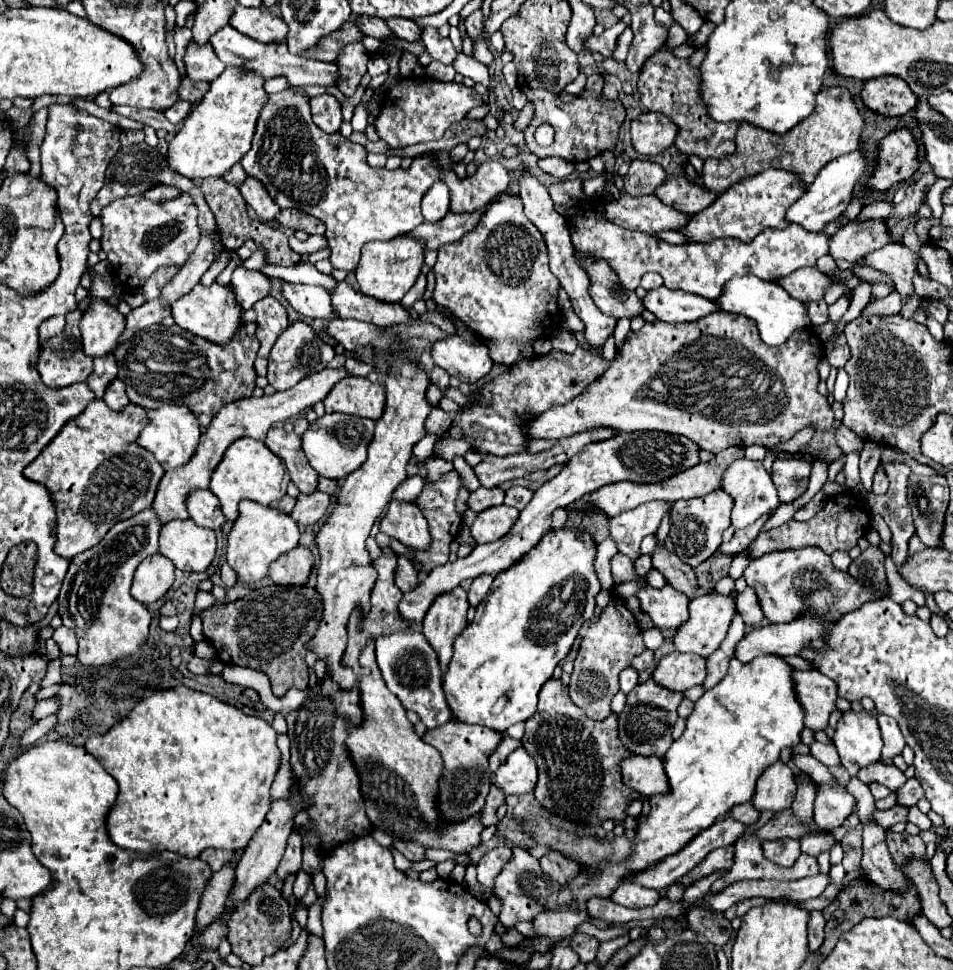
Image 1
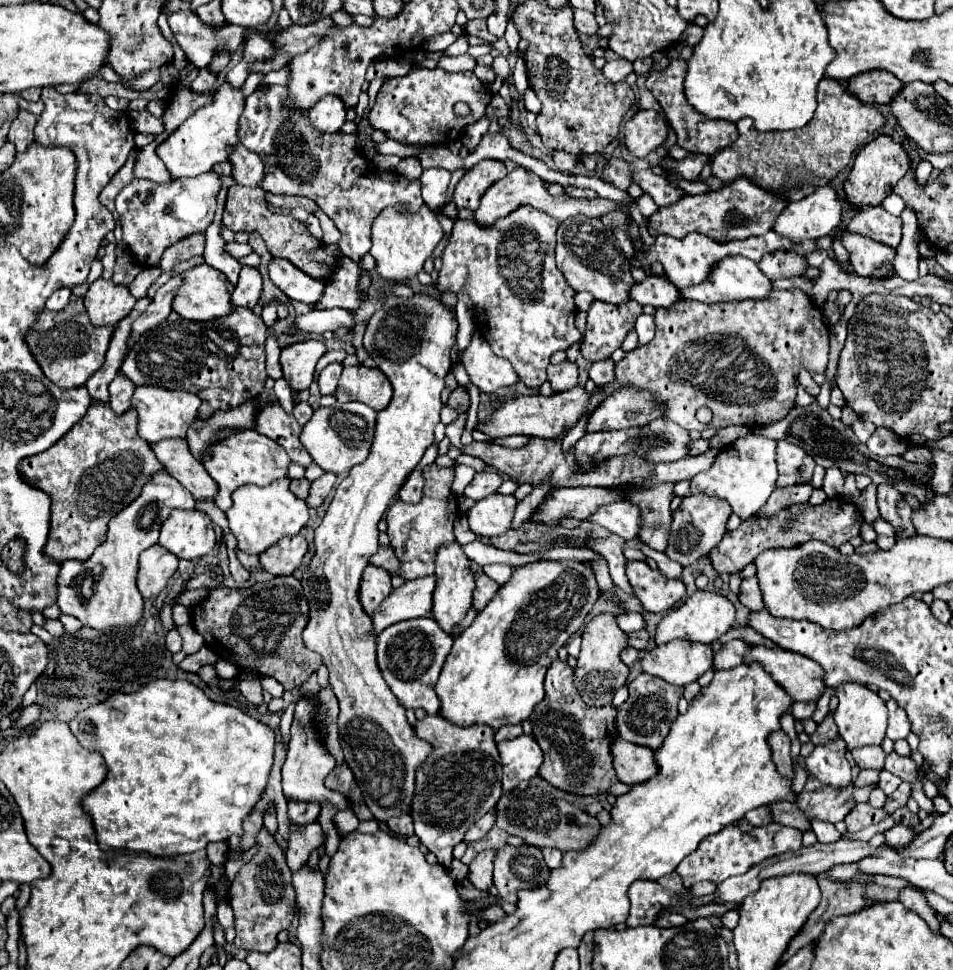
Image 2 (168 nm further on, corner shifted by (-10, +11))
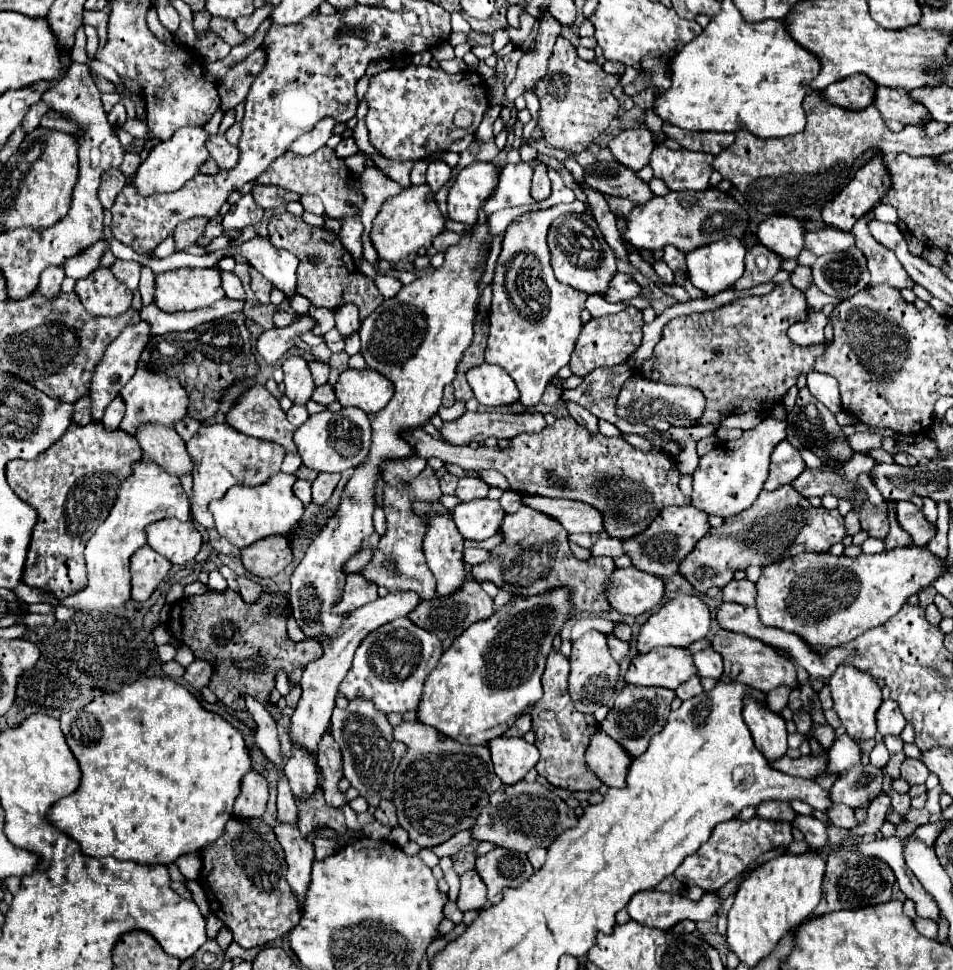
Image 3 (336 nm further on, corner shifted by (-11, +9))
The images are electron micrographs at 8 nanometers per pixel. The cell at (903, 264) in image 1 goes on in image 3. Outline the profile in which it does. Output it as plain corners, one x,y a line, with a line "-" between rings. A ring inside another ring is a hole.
829,227
819,229
819,231
807,231
807,235
803,235
803,241
807,243
805,249
815,253
817,257
823,253
845,251
849,247
855,247
855,239
851,233
843,233
843,231
829,229

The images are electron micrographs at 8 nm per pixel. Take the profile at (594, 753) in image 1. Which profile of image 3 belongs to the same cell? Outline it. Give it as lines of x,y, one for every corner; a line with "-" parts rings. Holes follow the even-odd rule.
551,649
551,655
547,655
545,673
541,677
543,697
531,709
533,731
537,737
535,747
541,753
541,759
535,765
535,769
541,777
545,777
555,787
569,789
569,791
597,791
601,787
601,781
595,779
595,773
587,767
583,755
591,735
599,729
599,723
593,719
593,715
587,717
585,713
579,713
575,709
567,691
567,675
569,675
567,657

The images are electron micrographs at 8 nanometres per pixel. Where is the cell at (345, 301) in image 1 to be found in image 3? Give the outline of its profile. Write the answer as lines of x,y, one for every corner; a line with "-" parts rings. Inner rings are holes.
301,295
289,297
289,303
291,303
291,309
293,309
295,313
299,313
299,315
305,315
305,313
309,311
309,307
311,307
311,303
309,303
305,297
301,297

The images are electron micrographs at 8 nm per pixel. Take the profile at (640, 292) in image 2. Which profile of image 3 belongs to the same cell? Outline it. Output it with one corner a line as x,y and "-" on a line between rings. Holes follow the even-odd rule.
615,273
615,279
611,279
611,287
607,287
607,295
601,295
609,303
621,303
625,299
633,299
643,295
643,289
631,279
631,275

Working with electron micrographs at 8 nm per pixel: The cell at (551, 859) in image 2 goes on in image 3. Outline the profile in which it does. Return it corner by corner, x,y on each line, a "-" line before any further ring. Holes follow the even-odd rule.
537,847
537,849
531,849
529,853
527,853
527,859
531,861
531,865
533,865
533,869
539,869
539,867
543,867
543,863
545,863
545,849
543,847

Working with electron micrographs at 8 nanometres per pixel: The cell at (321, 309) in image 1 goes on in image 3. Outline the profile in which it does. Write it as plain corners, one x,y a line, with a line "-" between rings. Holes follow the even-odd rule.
255,237
241,245
231,245
227,253
231,257
243,257
265,279
269,279
285,295
295,295
295,273
299,259
285,249
275,249
269,237

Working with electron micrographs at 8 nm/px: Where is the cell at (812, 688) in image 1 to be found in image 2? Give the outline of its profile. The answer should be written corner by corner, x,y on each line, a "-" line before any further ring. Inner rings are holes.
756,645
744,659
744,663
752,661
760,661
794,701
818,701
826,689
826,671
814,659
802,657
800,653

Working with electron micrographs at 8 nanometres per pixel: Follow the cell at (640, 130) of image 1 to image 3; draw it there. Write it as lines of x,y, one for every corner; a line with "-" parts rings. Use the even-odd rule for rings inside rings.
643,127
623,129
609,143
611,155
631,171
639,171
645,165
649,165
649,155
653,147
655,147
653,135

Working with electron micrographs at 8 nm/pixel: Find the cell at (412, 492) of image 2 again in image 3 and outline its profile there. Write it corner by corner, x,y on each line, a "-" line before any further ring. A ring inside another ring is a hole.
413,455
411,459
393,459
391,463
383,463
381,479
389,485
403,485
405,481
417,477
425,469
427,461

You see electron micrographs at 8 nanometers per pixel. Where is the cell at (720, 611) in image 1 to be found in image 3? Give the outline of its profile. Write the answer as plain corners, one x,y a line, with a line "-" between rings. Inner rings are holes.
679,595
671,601
667,601
661,609
649,615
649,619
641,625
637,635
637,651
647,653
653,647
687,647
693,641
703,639
713,623
713,615
709,607
697,597
697,595

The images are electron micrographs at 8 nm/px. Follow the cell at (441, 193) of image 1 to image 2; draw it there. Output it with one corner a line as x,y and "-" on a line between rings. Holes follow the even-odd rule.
440,167
424,169
424,173
420,177
420,183
422,183
422,199
424,199
424,203
432,211
436,211
438,207
444,205
446,195
448,195
450,179
452,179
452,173
446,171
446,169
440,169

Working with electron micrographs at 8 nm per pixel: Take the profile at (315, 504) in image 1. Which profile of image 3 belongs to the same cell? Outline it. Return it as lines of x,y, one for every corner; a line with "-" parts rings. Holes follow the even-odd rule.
319,473
317,479
311,483
313,485
313,503
323,505
329,501
333,489
339,483
339,473

